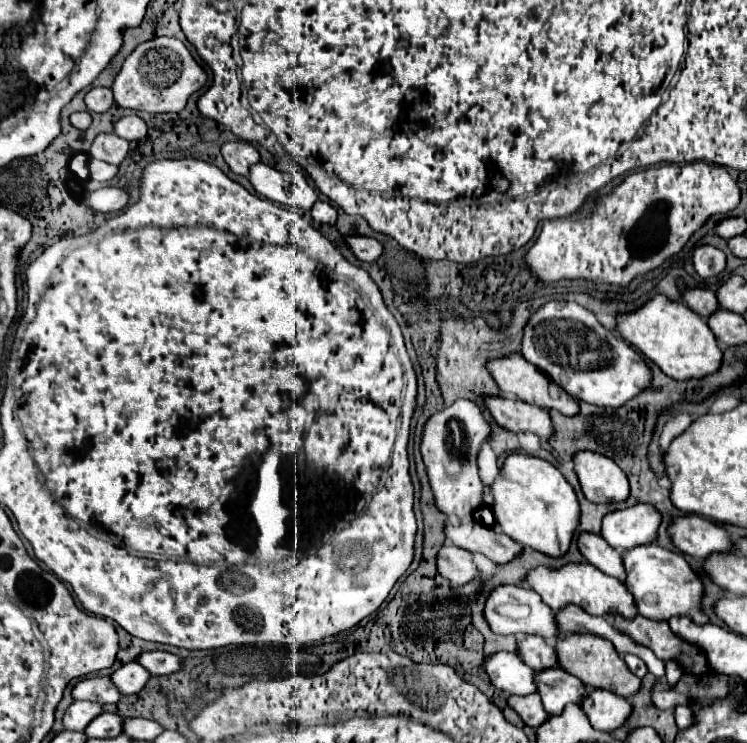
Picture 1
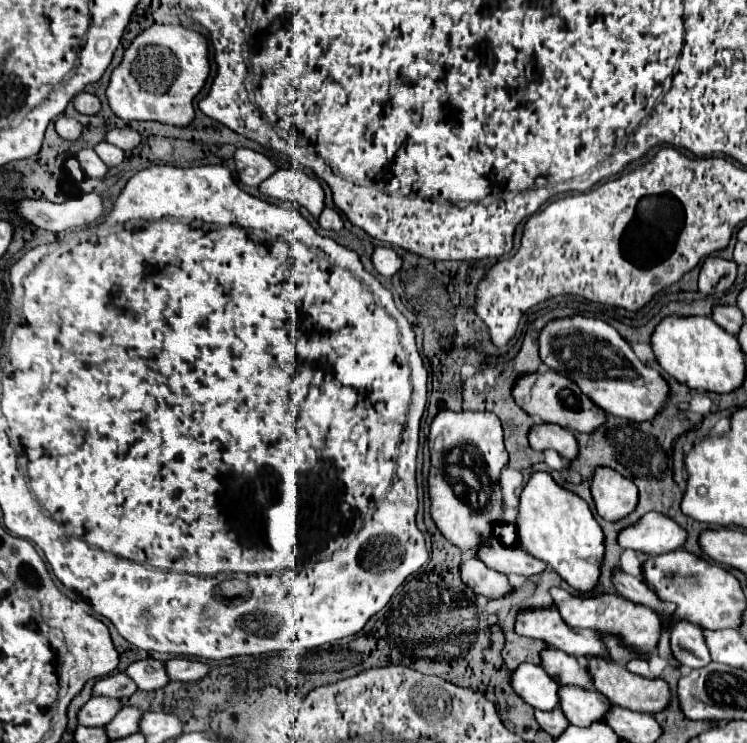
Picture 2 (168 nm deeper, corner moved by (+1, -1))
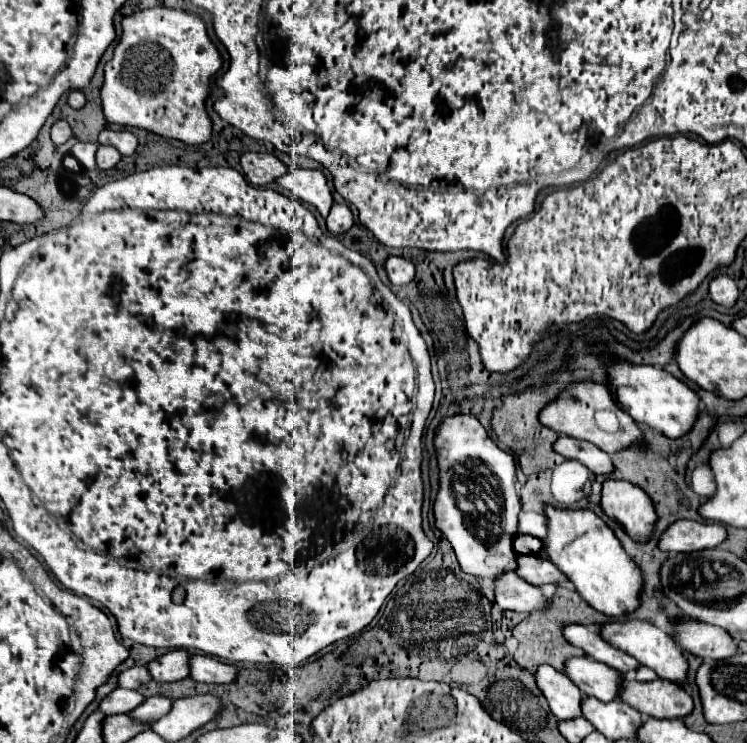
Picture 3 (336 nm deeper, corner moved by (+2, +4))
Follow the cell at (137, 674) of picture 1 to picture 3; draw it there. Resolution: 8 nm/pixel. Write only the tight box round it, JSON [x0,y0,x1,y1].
[147,649,189,683]

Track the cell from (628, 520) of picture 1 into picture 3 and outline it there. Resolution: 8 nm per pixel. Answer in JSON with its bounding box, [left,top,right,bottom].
[657,519,725,551]

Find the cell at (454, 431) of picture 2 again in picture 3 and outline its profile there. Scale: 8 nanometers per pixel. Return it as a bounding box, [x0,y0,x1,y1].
[433,413,521,579]

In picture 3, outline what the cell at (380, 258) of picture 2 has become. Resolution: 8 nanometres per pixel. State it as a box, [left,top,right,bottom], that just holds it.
[385,255,415,285]

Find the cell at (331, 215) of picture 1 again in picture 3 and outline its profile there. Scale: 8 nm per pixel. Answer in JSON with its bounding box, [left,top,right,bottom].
[325,203,353,235]

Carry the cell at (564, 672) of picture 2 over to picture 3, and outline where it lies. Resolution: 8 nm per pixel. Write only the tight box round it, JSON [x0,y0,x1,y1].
[565,657,621,701]

